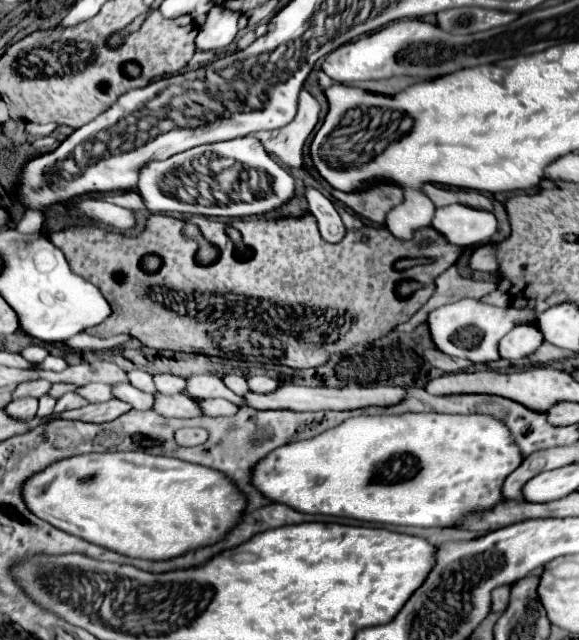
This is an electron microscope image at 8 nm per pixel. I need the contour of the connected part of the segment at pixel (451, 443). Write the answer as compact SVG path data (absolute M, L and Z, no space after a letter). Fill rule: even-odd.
M399 414L399 416L357 416L349 418L343 424L335 426L333 430L327 430L315 438L293 442L281 448L275 448L269 452L269 456L255 464L253 468L253 486L271 502L285 504L297 512L311 512L311 514L329 514L329 516L345 516L355 520L367 520L367 522L381 522L381 524L401 524L401 526L439 526L439 528L451 528L457 520L465 516L465 512L479 512L489 510L495 504L503 500L501 496L501 484L503 480L521 464L521 452L515 446L509 428L501 424L499 420L491 416L479 416L479 414Z

